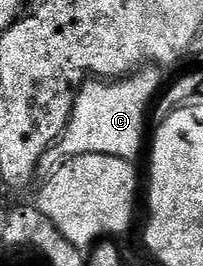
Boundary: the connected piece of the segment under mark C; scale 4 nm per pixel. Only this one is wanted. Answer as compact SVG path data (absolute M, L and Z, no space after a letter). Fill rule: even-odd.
M138 70L112 82L93 78L77 88L73 116L63 137L69 154L105 154L124 160L137 158L141 152L141 139L145 136L145 111L148 108L150 111L158 95L156 74L145 71Z

